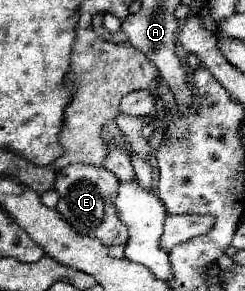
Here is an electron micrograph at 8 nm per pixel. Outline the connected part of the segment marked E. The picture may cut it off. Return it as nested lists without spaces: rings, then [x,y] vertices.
[[[72,164],[72,166],[64,168],[60,172],[58,180],[56,180],[56,192],[60,196],[56,210],[82,236],[98,238],[98,240],[102,240],[104,246],[126,244],[128,242],[128,228],[116,216],[116,206],[114,206],[116,190],[118,190],[118,180],[106,168],[92,168],[92,166],[86,166],[86,164]]]

